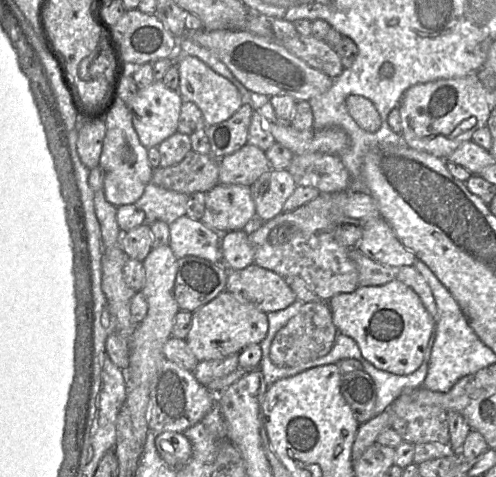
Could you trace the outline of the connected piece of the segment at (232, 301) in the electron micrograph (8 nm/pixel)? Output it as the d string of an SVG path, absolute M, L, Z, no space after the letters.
M224 289L213 300L192 313L192 326L185 339L198 362L240 353L250 344L259 344L267 335L267 314Z

